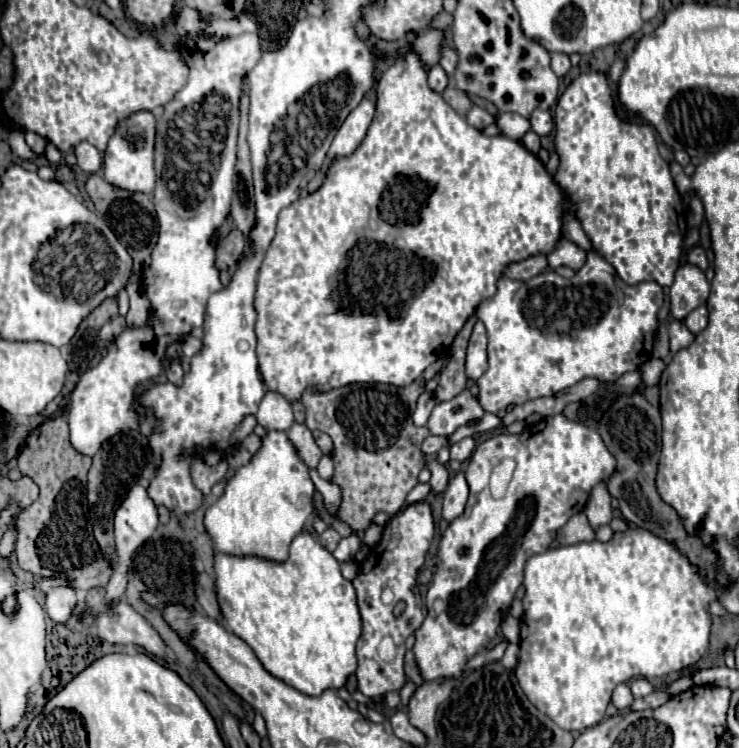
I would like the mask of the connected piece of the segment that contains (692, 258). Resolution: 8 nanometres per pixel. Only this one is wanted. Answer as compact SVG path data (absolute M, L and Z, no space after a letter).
M692 248L690 254L688 254L688 262L698 266L700 270L706 270L708 268L708 258L706 258L706 252L704 248Z

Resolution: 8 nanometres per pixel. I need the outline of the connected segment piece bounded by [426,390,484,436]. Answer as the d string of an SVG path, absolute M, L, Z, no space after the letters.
M466 390L466 392L458 394L452 400L446 400L446 402L436 404L436 408L430 414L430 420L428 420L426 428L432 434L448 436L458 426L464 426L472 418L482 418L482 416L484 416L484 410L482 410L480 402Z

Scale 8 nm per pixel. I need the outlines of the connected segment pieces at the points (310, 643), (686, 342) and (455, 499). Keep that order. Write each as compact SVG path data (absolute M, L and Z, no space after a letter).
M308 532L298 534L290 544L286 562L276 564L262 558L238 558L216 554L216 592L226 620L226 628L242 638L258 656L262 666L276 678L308 696L320 696L324 690L338 690L356 670L356 642L362 634L356 592L350 580L340 574L334 556Z
M680 320L668 322L668 334L670 334L670 352L672 354L676 354L678 350L682 350L694 342L694 334Z
M458 472L444 492L442 518L446 522L452 522L454 518L458 518L464 512L466 500L468 500L468 484L466 484L466 478L464 478L464 472Z

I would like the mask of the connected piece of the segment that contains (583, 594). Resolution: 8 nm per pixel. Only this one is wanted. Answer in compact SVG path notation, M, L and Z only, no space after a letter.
M630 528L628 532L616 532L610 542L582 542L574 546L560 546L550 548L544 554L532 556L526 562L524 568L524 588L526 594L522 598L524 604L524 616L522 616L522 630L520 630L520 656L518 664L514 668L514 674L518 676L518 684L522 684L522 692L528 696L528 700L550 720L554 720L562 730L568 732L582 732L584 728L596 726L606 712L606 706L610 702L612 690L620 682L630 682L632 678L662 678L672 672L680 672L688 666L694 666L704 652L708 650L708 638L710 638L710 614L708 614L708 602L718 600L718 592L710 588L698 574L696 566L688 562L676 548L672 548L666 540L650 534L642 528Z

